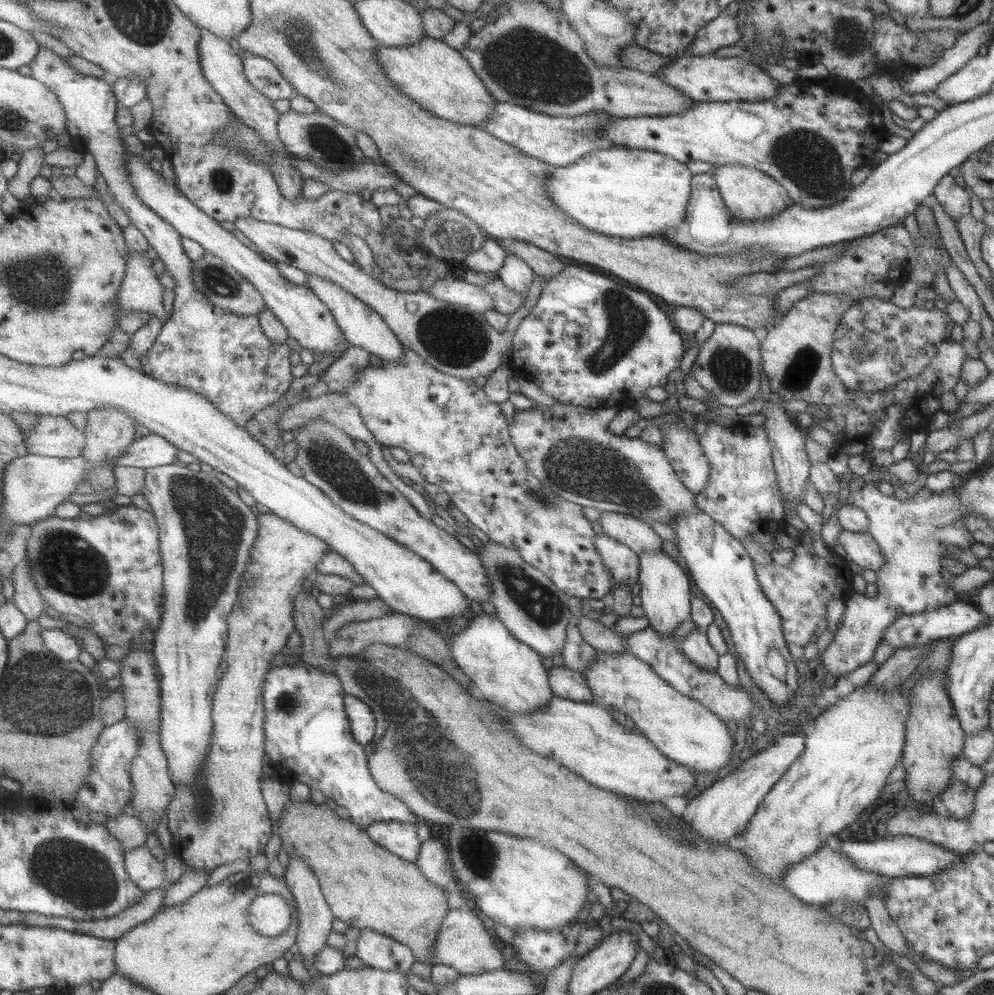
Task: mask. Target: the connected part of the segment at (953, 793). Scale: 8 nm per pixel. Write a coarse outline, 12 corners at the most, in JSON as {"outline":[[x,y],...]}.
{"outline":[[954,778],[939,797],[947,814],[971,814],[975,791]]}

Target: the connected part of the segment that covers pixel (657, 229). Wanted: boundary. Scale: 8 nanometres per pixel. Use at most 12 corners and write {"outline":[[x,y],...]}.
{"outline":[[609,147],[551,168],[581,226],[630,239],[683,221],[685,164]]}

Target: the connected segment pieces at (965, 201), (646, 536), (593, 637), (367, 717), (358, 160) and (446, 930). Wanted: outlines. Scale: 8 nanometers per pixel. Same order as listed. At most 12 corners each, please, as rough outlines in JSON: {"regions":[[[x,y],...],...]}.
{"regions":[[[951,175],[933,189],[953,221],[969,214],[969,194]],[[601,511],[603,533],[639,551],[665,541],[650,524],[628,514]],[[584,610],[576,619],[596,651],[625,653],[623,638]],[[349,692],[345,706],[356,741],[371,744],[377,730],[372,707]],[[325,112],[280,115],[293,155],[333,173],[365,159],[353,130]],[[473,907],[451,909],[435,960],[461,975],[503,968],[489,922]]]}

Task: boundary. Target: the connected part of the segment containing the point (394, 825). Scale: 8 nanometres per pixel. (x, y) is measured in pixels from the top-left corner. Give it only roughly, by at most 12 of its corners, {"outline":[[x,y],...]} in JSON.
{"outline":[[375,822],[372,840],[405,861],[422,850],[416,826]]}

